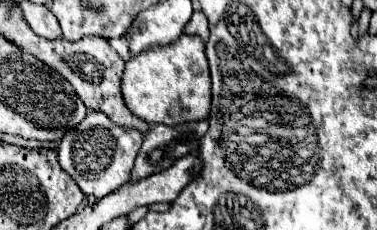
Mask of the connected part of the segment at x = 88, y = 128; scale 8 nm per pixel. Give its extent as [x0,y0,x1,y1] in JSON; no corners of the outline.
[59,111,143,199]

